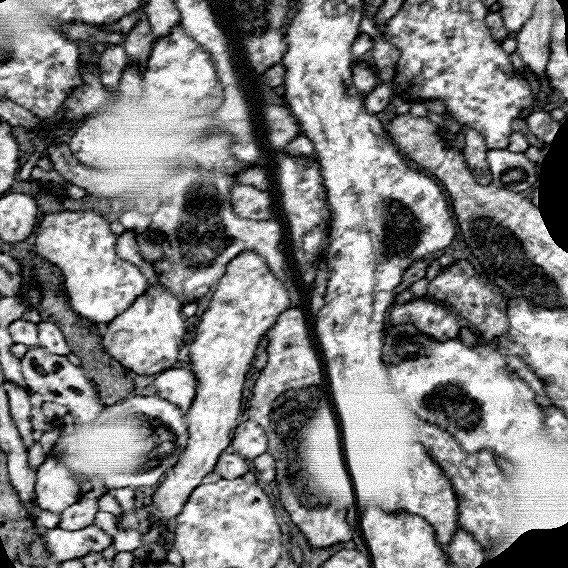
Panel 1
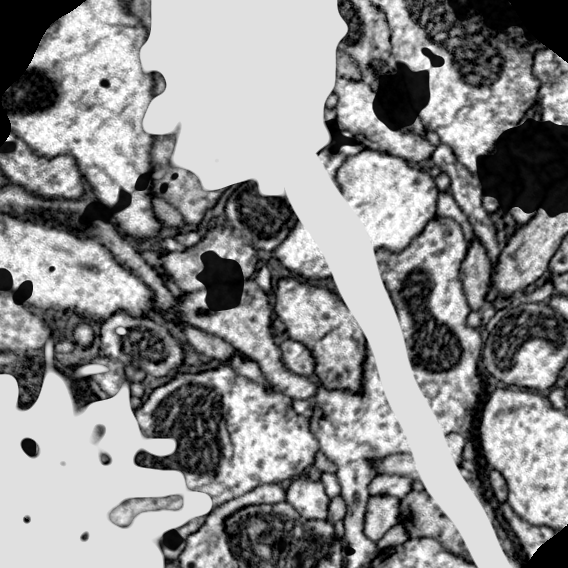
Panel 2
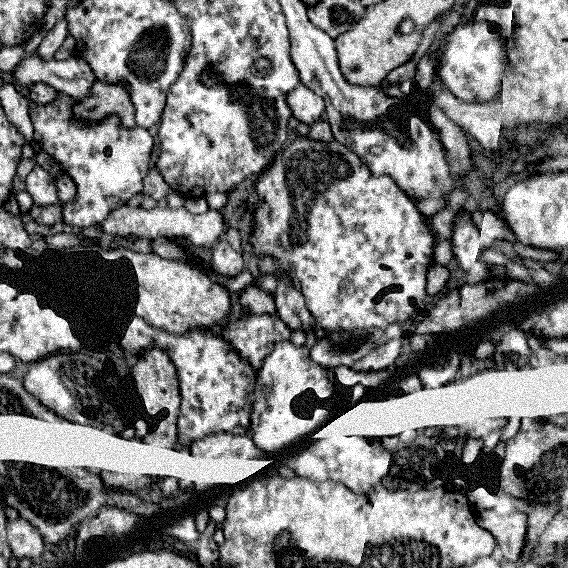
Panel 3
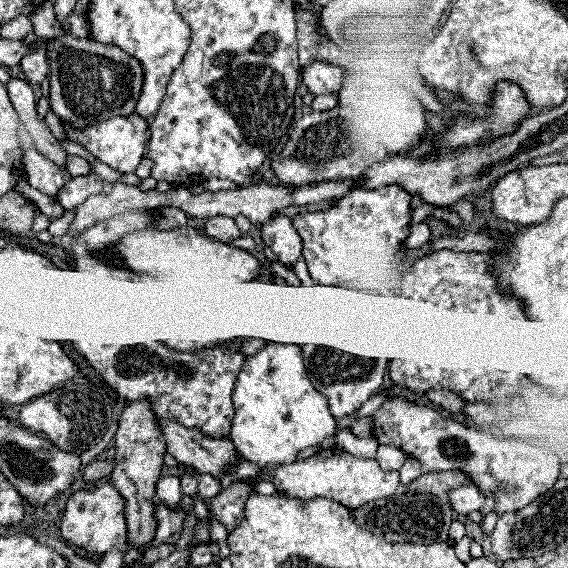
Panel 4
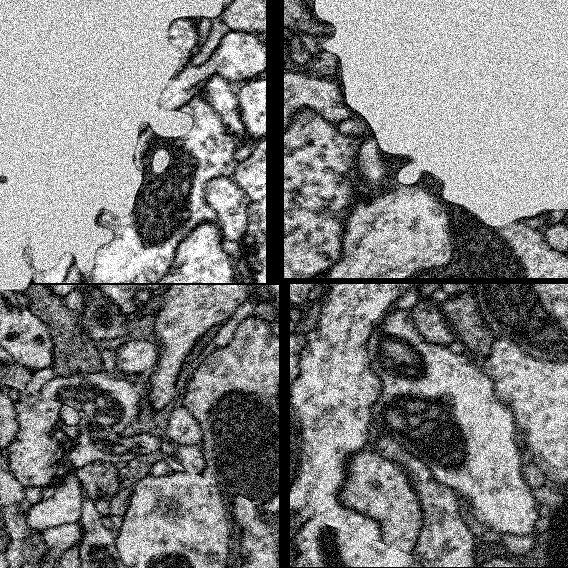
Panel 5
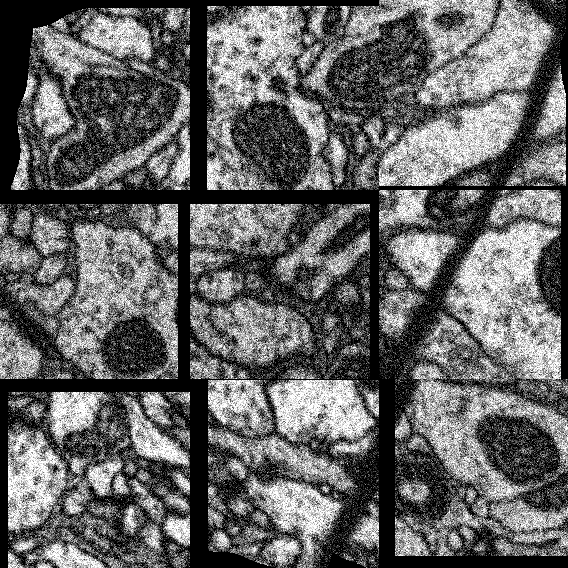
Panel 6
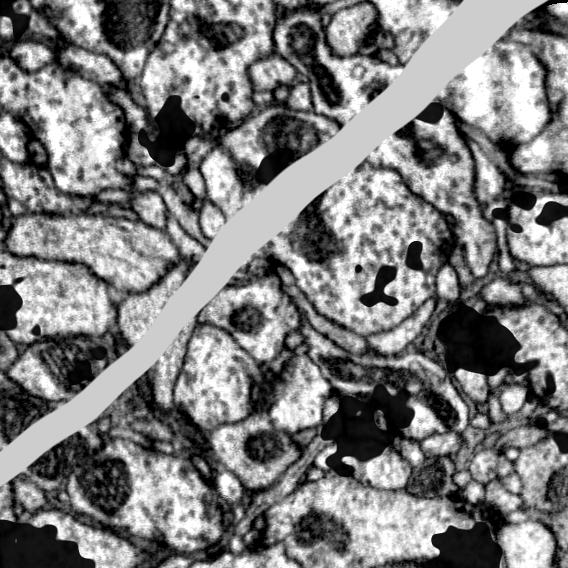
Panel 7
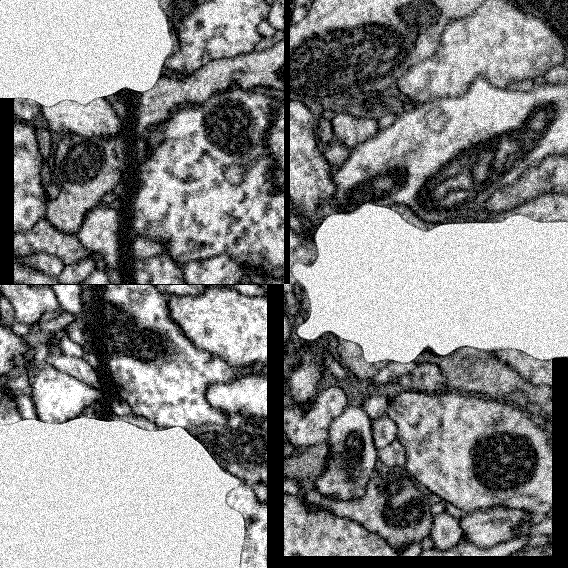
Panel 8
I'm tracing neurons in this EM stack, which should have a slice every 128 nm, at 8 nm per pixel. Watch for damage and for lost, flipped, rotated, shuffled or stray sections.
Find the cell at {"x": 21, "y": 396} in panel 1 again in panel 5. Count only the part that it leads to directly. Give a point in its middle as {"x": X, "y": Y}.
{"x": 4, "y": 408}

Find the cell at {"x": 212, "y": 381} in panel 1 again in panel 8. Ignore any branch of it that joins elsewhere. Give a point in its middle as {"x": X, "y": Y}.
{"x": 242, "y": 329}

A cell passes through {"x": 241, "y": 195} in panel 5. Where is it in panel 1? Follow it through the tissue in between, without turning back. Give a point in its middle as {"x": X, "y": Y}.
{"x": 251, "y": 204}

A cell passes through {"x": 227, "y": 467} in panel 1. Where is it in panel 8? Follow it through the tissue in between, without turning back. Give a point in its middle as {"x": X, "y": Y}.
{"x": 385, "y": 432}

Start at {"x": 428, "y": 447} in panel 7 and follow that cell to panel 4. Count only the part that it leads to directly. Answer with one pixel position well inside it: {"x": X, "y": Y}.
{"x": 392, "y": 460}

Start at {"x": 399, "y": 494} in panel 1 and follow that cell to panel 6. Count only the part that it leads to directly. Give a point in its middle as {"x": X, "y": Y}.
{"x": 538, "y": 202}

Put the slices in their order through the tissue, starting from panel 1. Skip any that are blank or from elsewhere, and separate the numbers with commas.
1, 5, 8, 6, 2, 4, 3, 7

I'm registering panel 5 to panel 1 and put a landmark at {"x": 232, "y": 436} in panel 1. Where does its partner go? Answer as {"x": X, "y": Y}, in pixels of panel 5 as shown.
{"x": 164, "y": 418}

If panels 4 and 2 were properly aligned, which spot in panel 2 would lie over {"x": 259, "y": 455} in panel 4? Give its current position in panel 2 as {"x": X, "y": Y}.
{"x": 426, "y": 181}

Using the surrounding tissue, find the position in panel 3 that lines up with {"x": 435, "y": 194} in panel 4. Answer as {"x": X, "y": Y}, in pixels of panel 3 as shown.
{"x": 440, "y": 233}

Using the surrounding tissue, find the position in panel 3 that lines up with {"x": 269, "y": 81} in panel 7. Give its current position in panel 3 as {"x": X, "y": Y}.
{"x": 289, "y": 112}

